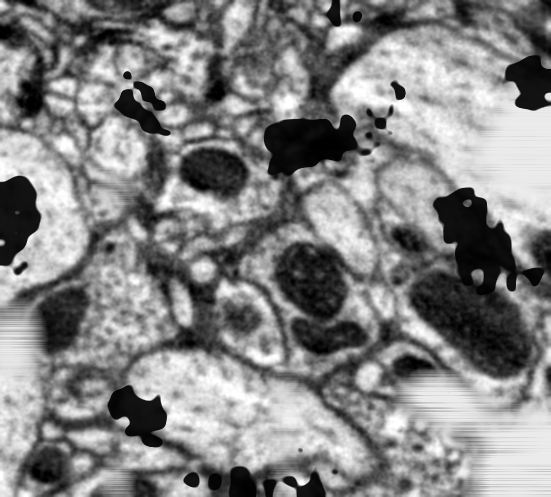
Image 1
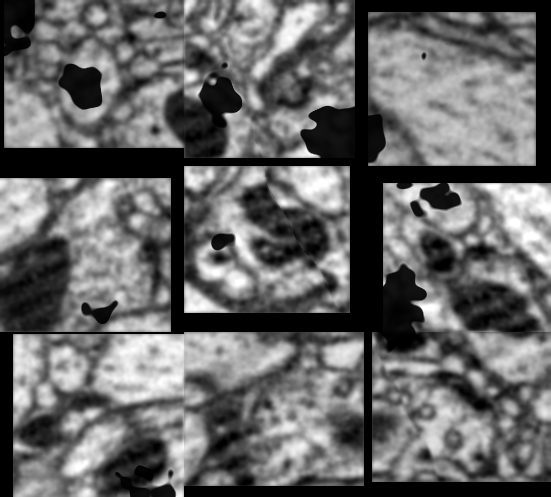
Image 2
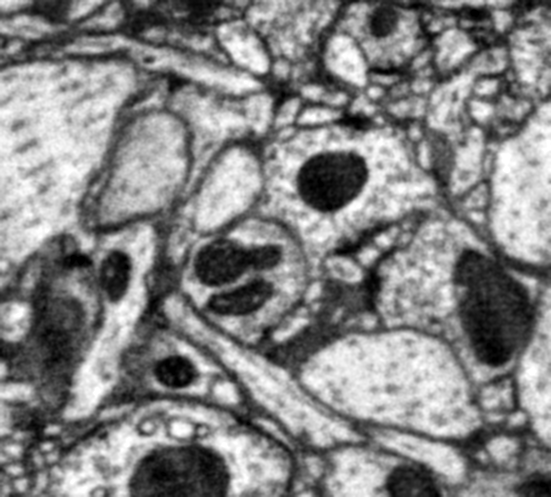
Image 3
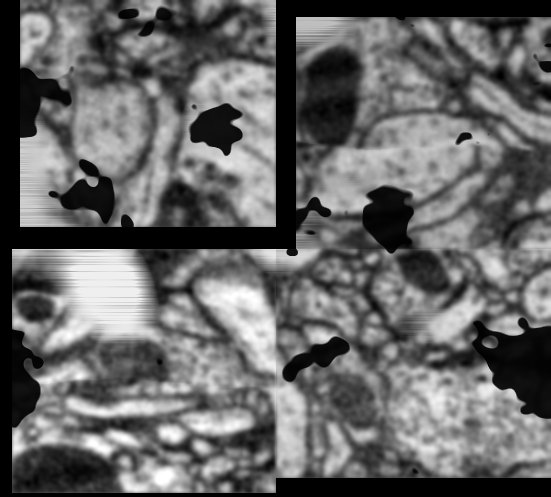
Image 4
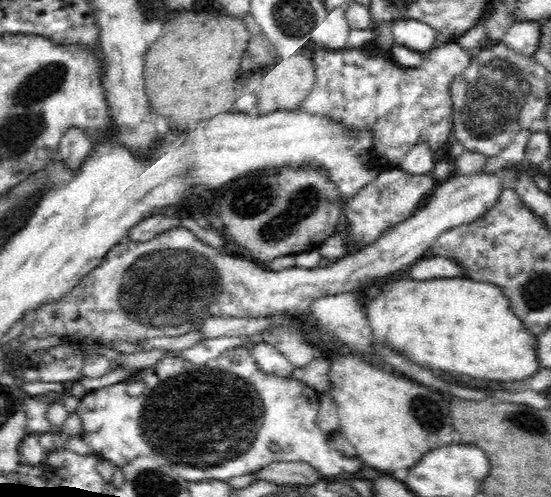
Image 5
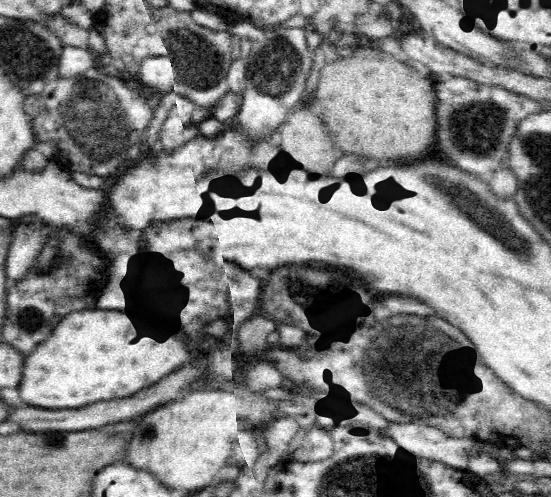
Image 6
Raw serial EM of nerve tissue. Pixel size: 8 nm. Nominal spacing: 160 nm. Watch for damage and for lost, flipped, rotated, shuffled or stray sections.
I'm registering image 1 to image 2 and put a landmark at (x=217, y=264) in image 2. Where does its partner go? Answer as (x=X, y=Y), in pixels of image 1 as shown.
(x=247, y=323)

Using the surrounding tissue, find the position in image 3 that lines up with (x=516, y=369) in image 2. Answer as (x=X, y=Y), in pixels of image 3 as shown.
(x=39, y=406)

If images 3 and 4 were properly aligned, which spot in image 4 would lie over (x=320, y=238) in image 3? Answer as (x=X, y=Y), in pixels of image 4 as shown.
(x=508, y=22)

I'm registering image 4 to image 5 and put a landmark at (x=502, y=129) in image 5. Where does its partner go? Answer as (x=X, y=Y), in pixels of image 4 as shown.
(x=344, y=422)

